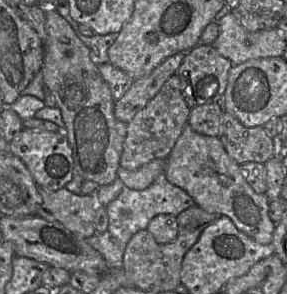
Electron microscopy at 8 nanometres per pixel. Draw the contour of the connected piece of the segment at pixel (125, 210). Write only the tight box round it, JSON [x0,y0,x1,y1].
[85,173,194,269]

